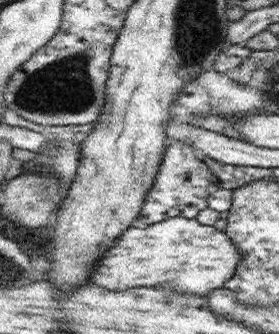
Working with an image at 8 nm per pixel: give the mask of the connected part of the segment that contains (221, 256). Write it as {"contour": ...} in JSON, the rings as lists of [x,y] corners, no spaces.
{"contour":[[[174,216],[163,222],[151,224],[149,230],[147,228],[125,230],[123,236],[115,242],[115,246],[105,252],[91,280],[109,290],[125,290],[131,286],[157,286],[157,284],[161,286],[163,280],[165,288],[193,294],[197,290],[197,294],[205,297],[211,290],[224,286],[235,274],[239,260],[241,252],[225,232],[213,226],[209,228],[196,218]]]}

